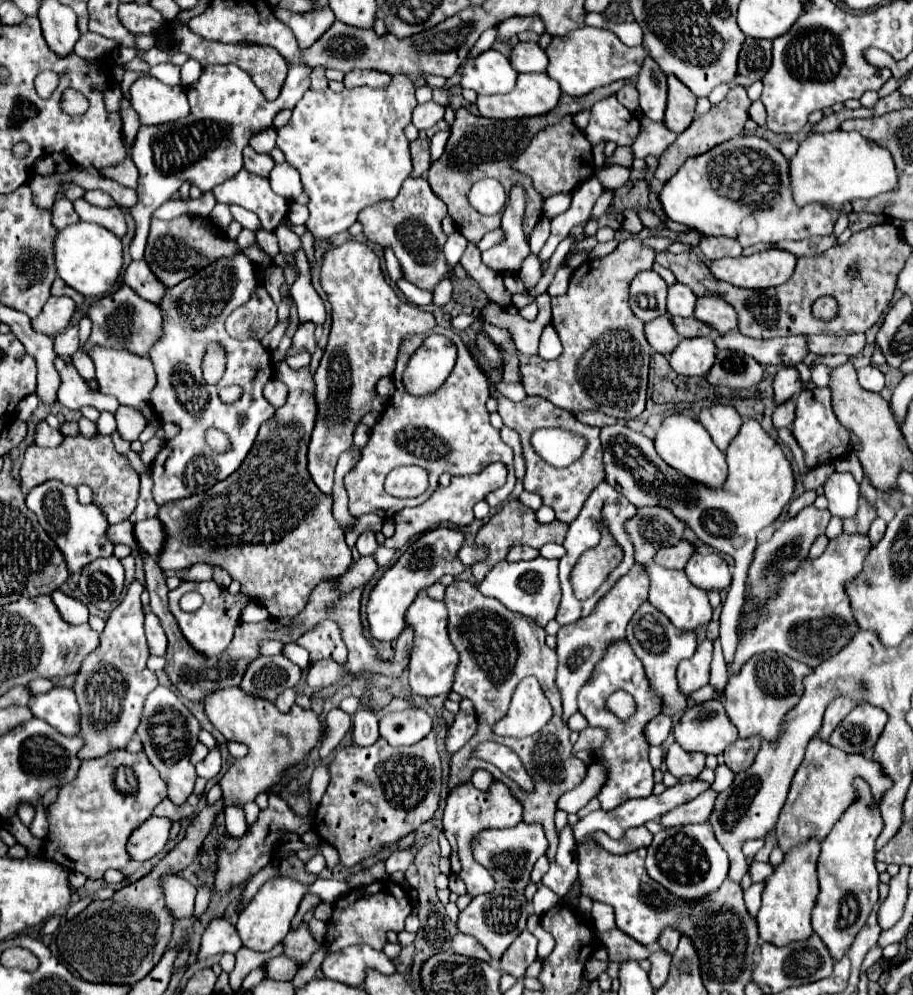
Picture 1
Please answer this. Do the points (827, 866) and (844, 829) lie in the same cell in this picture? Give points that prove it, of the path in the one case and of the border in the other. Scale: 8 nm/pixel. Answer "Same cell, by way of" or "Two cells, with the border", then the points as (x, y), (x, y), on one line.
Same cell, by way of (837, 848)

